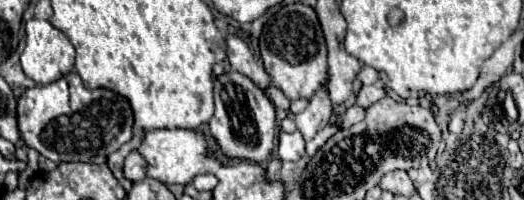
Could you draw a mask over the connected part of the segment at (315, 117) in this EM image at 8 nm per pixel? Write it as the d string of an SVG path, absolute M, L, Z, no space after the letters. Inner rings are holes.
M321 88L309 100L307 110L303 110L301 114L295 116L295 124L297 124L297 130L303 134L303 138L311 140L311 138L315 138L317 130L325 128L331 122L331 116L333 116L333 112L331 112L329 92L325 88Z

